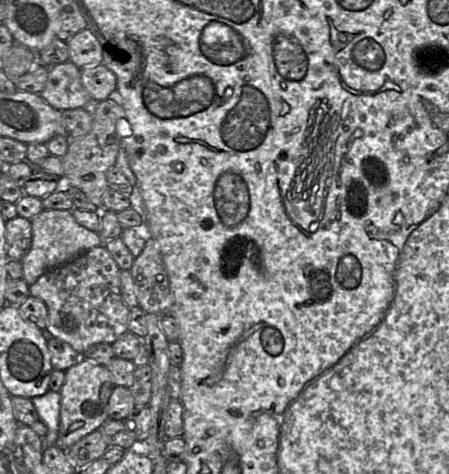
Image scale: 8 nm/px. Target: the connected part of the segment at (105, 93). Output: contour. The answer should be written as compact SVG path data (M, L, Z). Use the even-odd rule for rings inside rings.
M103 64L82 68L81 81L94 102L116 95L116 75Z

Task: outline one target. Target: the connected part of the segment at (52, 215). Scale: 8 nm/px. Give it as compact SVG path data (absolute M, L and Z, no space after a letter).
M43 210L31 220L32 242L29 251L21 259L23 280L30 286L48 270L64 265L80 254L103 244L98 233L81 226L72 211Z

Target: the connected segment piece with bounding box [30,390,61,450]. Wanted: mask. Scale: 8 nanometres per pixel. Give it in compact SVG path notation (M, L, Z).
M48 390L41 396L30 399L39 415L40 421L47 426L47 434L43 437L43 450L56 444L59 424L61 396L59 392Z

